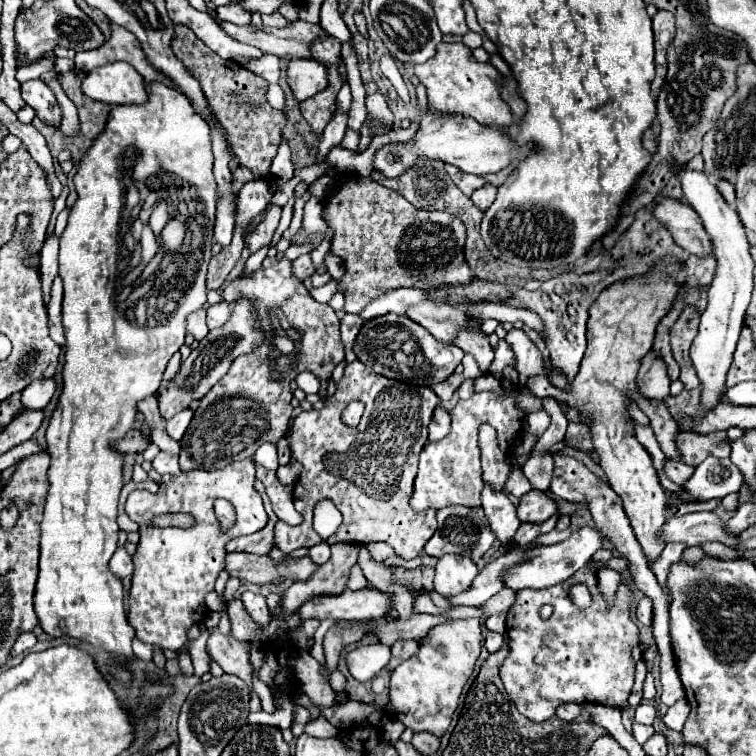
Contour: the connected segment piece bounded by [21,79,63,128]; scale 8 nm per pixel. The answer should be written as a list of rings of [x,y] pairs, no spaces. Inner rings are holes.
[[[32,79],[21,84],[21,96],[31,108],[35,108],[37,118],[41,122],[53,128],[61,126],[63,114],[61,114],[59,102],[45,82],[41,82],[41,79]]]

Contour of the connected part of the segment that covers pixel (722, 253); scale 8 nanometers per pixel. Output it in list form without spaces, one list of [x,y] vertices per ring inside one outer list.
[[[679,168],[677,178],[681,180],[683,194],[687,202],[693,206],[693,210],[701,216],[713,248],[715,248],[715,260],[717,260],[717,270],[713,284],[709,288],[709,304],[701,316],[699,324],[699,334],[693,340],[691,346],[691,362],[697,370],[697,376],[703,386],[703,400],[701,404],[705,408],[715,408],[719,402],[719,396],[725,390],[725,376],[733,360],[733,352],[743,328],[745,320],[745,310],[751,300],[751,290],[753,290],[753,260],[749,254],[749,244],[747,244],[747,234],[745,228],[737,216],[737,210],[731,208],[723,196],[719,194],[717,186],[713,180],[709,180],[703,172],[695,172],[689,168]]]

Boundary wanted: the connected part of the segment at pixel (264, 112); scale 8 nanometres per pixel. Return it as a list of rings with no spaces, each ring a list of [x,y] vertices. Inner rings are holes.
[[[175,26],[171,50],[173,50],[175,58],[179,58],[183,62],[183,66],[191,72],[191,76],[195,76],[197,82],[201,84],[201,90],[207,98],[207,104],[211,106],[213,116],[225,126],[225,130],[229,134],[229,142],[233,146],[237,162],[241,166],[249,168],[255,178],[257,176],[267,178],[271,162],[273,162],[279,142],[281,142],[281,128],[285,126],[283,112],[275,110],[265,98],[267,80],[249,72],[247,68],[239,66],[237,62],[215,56],[215,52],[211,52],[191,32],[191,28],[187,30],[183,26]]]

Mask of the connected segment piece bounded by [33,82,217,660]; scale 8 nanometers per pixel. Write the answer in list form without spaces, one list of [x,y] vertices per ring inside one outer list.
[[[161,82],[149,84],[149,100],[139,106],[115,106],[109,114],[105,132],[93,142],[87,156],[81,160],[75,174],[77,202],[69,212],[67,228],[59,240],[59,276],[65,284],[63,296],[63,326],[67,338],[65,368],[63,368],[63,392],[59,404],[51,416],[47,428],[47,450],[51,454],[49,468],[49,494],[45,504],[45,516],[41,522],[41,558],[39,558],[39,580],[35,588],[35,614],[45,634],[59,638],[69,636],[93,644],[97,650],[117,652],[121,660],[133,656],[131,640],[135,630],[129,626],[123,610],[123,586],[121,580],[109,570],[109,558],[117,550],[117,500],[123,488],[123,454],[117,454],[109,442],[121,438],[129,428],[135,426],[137,402],[155,394],[161,386],[163,372],[171,356],[185,344],[187,316],[199,310],[207,301],[206,275],[212,258],[211,245],[205,244],[203,259],[199,265],[195,282],[189,288],[189,296],[183,296],[177,310],[165,324],[155,328],[139,326],[123,318],[113,304],[117,262],[119,262],[119,228],[121,210],[125,204],[125,178],[143,182],[157,172],[165,172],[165,198],[171,198],[175,210],[175,184],[189,184],[187,188],[199,196],[205,204],[205,214],[213,218],[217,204],[217,184],[213,178],[213,152],[209,126],[193,110],[191,102],[179,92],[171,90]]]

